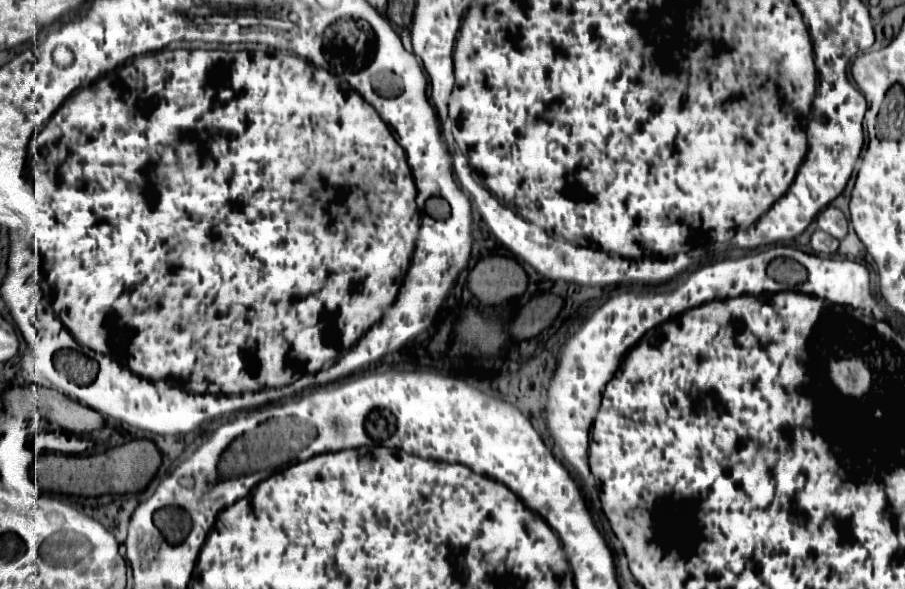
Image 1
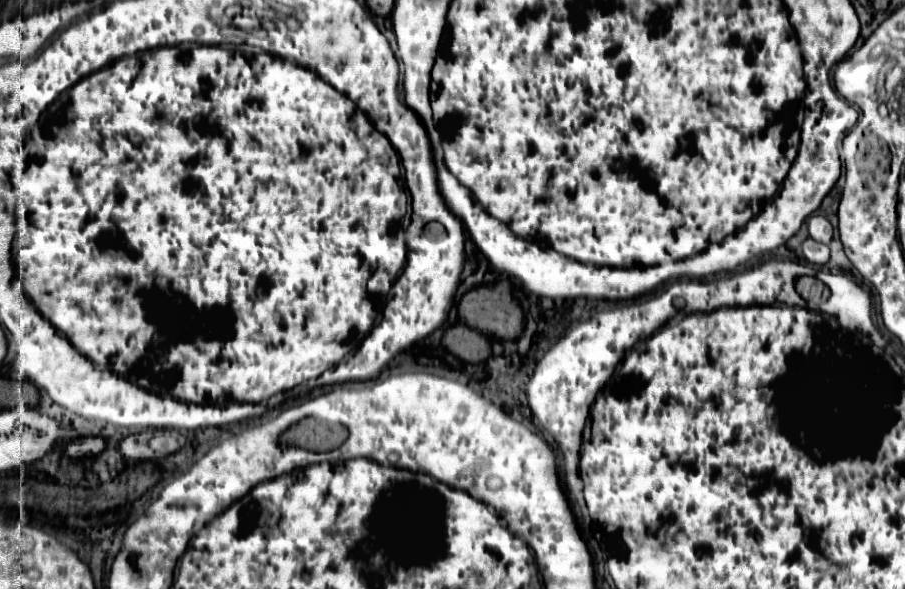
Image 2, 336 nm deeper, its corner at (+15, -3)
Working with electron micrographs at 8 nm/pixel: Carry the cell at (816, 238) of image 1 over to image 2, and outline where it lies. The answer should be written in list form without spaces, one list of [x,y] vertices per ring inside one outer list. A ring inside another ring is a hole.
[[[809,237],[803,241],[803,255],[809,263],[825,265],[829,261],[829,247],[823,243],[817,243],[815,239]]]

